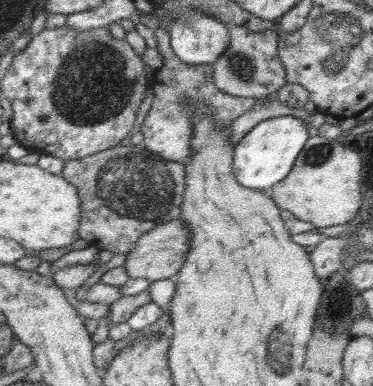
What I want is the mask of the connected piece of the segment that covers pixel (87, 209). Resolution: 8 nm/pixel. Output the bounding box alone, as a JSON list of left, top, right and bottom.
[60,143,187,255]

